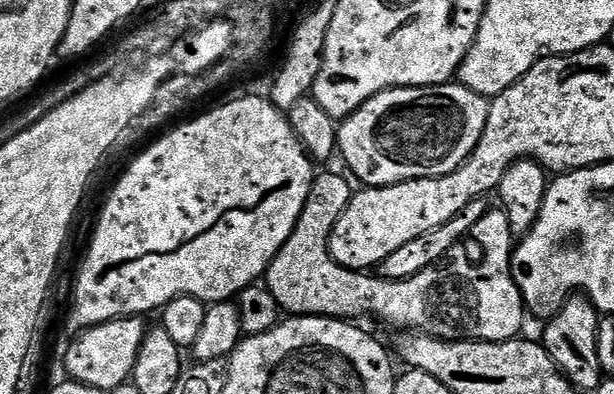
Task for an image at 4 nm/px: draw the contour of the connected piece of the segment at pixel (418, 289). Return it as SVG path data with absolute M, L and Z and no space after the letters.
M337 172L314 175L305 209L291 238L283 242L279 254L275 254L271 266L265 271L264 287L269 289L275 302L279 302L282 313L290 317L325 316L329 320L346 322L361 322L364 316L374 316L393 328L405 328L401 330L434 336L437 340L486 340L492 344L500 344L502 340L515 340L522 335L521 327L525 324L527 309L519 286L515 286L511 275L515 237L504 210L497 206L490 207L489 212L483 214L479 222L475 222L465 239L447 250L445 259L433 267L406 280L384 280L379 274L339 266L329 253L329 239L335 230L335 222L339 222L343 210L347 210L355 195L355 188L349 185L350 177L345 176L340 176Z

